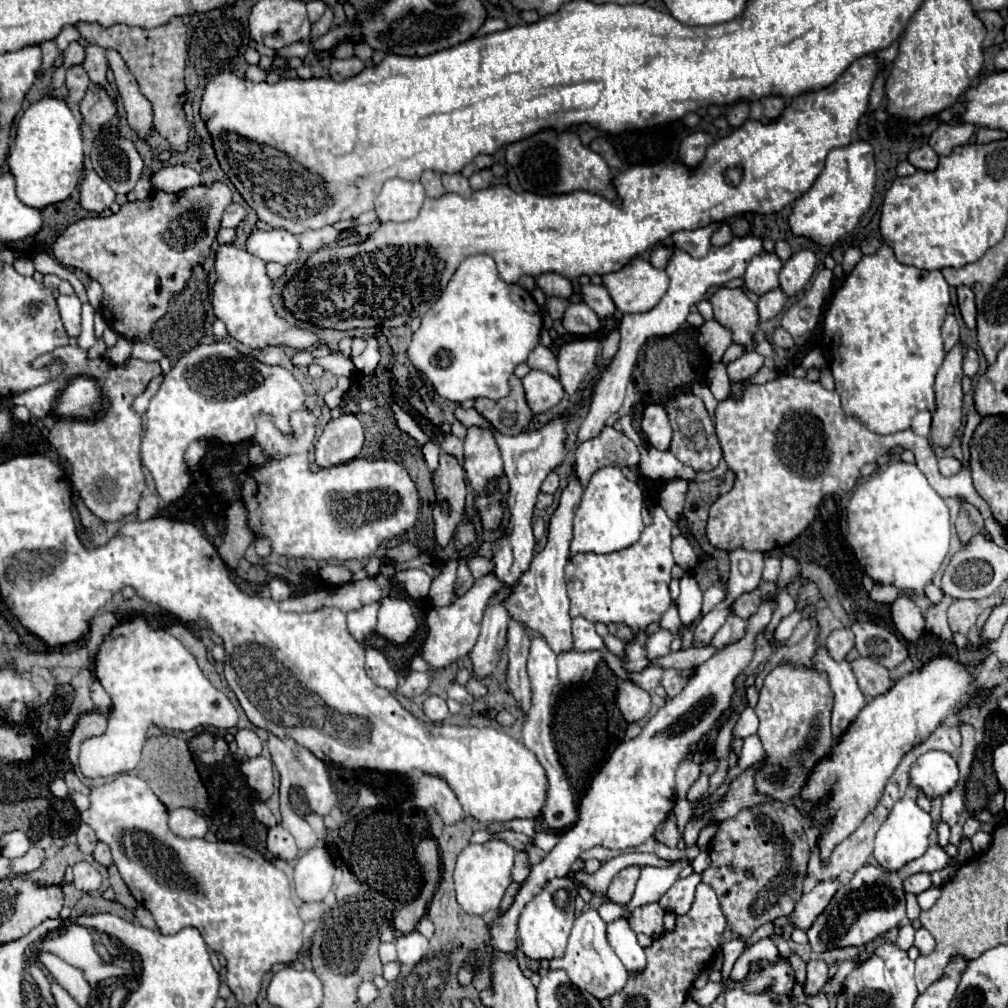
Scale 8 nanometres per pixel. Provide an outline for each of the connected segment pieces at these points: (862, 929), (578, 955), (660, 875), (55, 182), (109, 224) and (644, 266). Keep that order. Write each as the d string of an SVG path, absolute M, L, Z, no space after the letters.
M930 846L924 856L910 862L908 868L898 872L888 872L878 866L862 866L852 882L840 888L826 910L816 918L816 922L808 928L808 942L816 954L834 948L848 948L848 946L866 946L868 942L876 940L878 936L886 934L892 928L898 928L906 922L906 892L904 880L916 872L936 872L942 870L950 862L948 854L940 846Z
M582 912L580 918L576 918L576 924L574 924L570 940L568 940L566 954L562 958L550 960L550 968L566 970L570 980L580 990L590 992L598 1000L604 1000L606 996L620 992L628 980L628 972L626 972L624 964L620 962L620 958L616 956L616 952L610 948L610 944L606 940L606 924L598 916L598 912Z
M681 860L676 866L668 866L668 868L644 866L628 908L634 910L636 906L642 906L648 902L658 902L660 896L678 880L680 870L690 863L688 860Z
M44 96L42 100L38 100L36 104L32 104L24 116L18 122L18 132L16 132L16 140L10 148L8 154L8 168L16 178L16 192L18 198L30 206L30 208L38 208L44 210L50 204L58 204L70 198L70 194L74 192L74 188L80 182L82 176L82 162L84 162L84 144L82 144L82 132L80 132L80 124L74 116L74 112L66 106L66 102L56 100L54 96Z
M224 182L202 184L198 188L182 190L182 196L174 200L172 194L152 192L144 202L128 202L118 214L110 218L84 218L70 224L54 242L54 258L68 268L78 268L90 278L98 280L104 288L102 314L106 324L130 342L142 342L152 326L164 318L186 282L192 276L196 264L204 264L212 256L212 242L220 232L220 222L226 206L232 202L232 192Z
M634 258L620 272L604 276L616 308L624 314L648 312L666 294L670 278L664 270L654 268L648 258Z

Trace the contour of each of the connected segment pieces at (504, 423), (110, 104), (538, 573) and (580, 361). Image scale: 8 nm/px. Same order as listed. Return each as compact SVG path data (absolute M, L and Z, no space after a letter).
M510 376L510 396L500 400L478 398L474 408L504 436L516 436L524 432L532 420L532 410L526 402L522 380Z
M92 84L80 102L80 112L84 120L84 126L82 126L84 138L92 140L102 128L102 124L110 124L110 120L118 112L118 106L114 104L114 98L108 96L106 86Z
M570 476L570 482L562 492L560 506L550 520L550 534L548 534L546 548L534 556L534 560L532 560L530 568L524 572L520 584L512 590L510 598L506 600L506 608L508 608L510 616L520 620L528 628L540 632L546 638L546 642L550 644L550 648L554 650L554 654L570 652L574 646L572 626L570 626L572 620L568 614L570 600L568 600L566 582L564 582L564 566L568 562L568 548L570 548L570 540L572 540L572 516L574 516L574 510L576 510L580 498L582 498L580 482L578 482L578 478Z
M576 338L559 348L557 356L559 378L568 394L577 392L590 373L590 371L578 371L576 369L593 368L592 365L594 365L599 355L599 347L600 342L596 339Z

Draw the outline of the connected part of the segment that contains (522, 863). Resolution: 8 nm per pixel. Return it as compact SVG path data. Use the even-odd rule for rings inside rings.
M518 852L518 856L516 856L516 864L514 864L514 872L512 872L512 874L514 874L514 882L512 882L512 886L508 888L508 892L506 892L506 896L504 896L502 904L500 904L500 910L506 910L506 908L510 906L514 892L518 890L520 882L528 876L528 868L530 868L530 864L528 864L528 856L526 856L524 852Z

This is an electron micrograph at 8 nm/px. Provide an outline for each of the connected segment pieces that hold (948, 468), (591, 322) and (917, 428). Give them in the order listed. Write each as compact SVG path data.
M940 458L938 460L938 468L940 468L940 474L942 476L954 476L960 472L960 462L956 458Z
M578 302L578 304L568 306L568 310L562 318L562 324L570 334L592 336L600 328L600 318L588 304Z
M918 412L912 420L912 430L918 436L928 436L930 434L930 412Z

